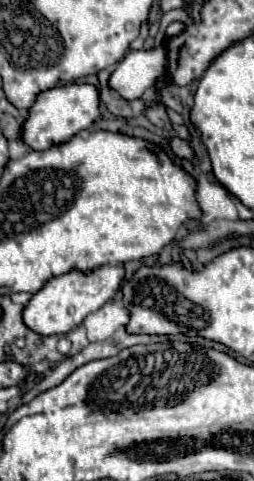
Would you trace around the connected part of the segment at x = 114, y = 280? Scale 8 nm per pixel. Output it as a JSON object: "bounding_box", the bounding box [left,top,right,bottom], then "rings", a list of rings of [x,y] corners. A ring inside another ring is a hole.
{"bounding_box":[23,265,125,335],"rings":[[[103,265],[103,267],[95,269],[91,275],[79,273],[79,271],[69,271],[65,275],[53,277],[51,281],[45,283],[45,287],[39,293],[35,293],[31,297],[31,301],[27,303],[27,307],[23,311],[23,321],[29,329],[33,329],[39,335],[67,333],[73,327],[81,325],[89,313],[101,309],[107,301],[111,301],[115,297],[115,293],[119,291],[123,277],[125,277],[125,269],[121,265],[117,265],[117,267]]]}

